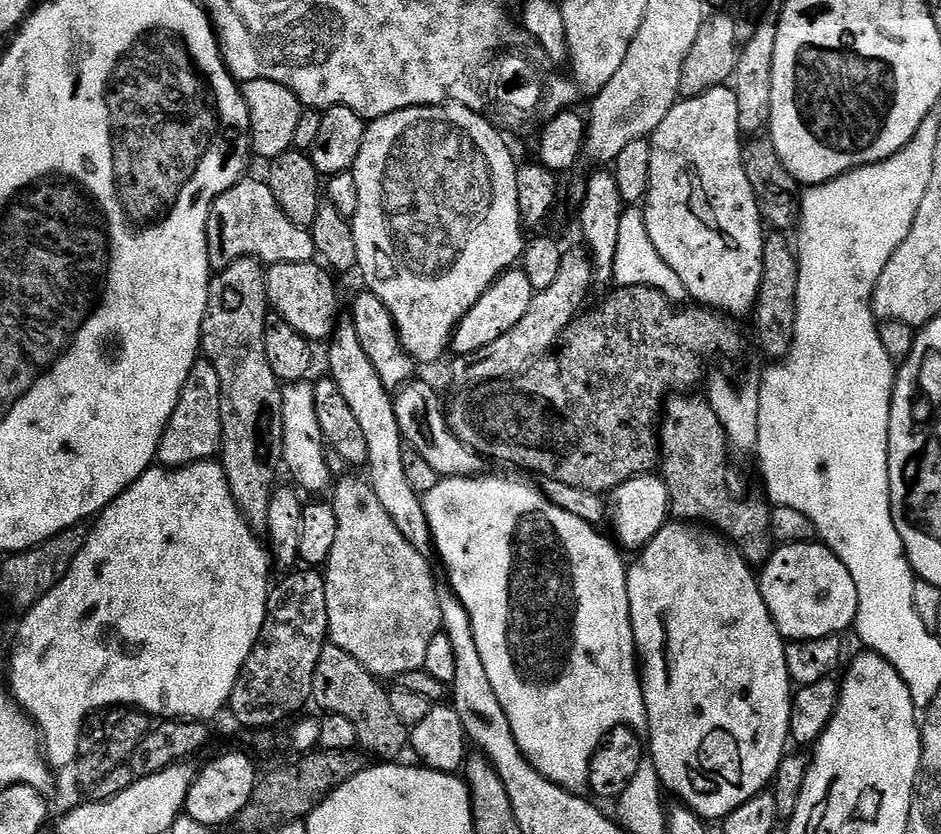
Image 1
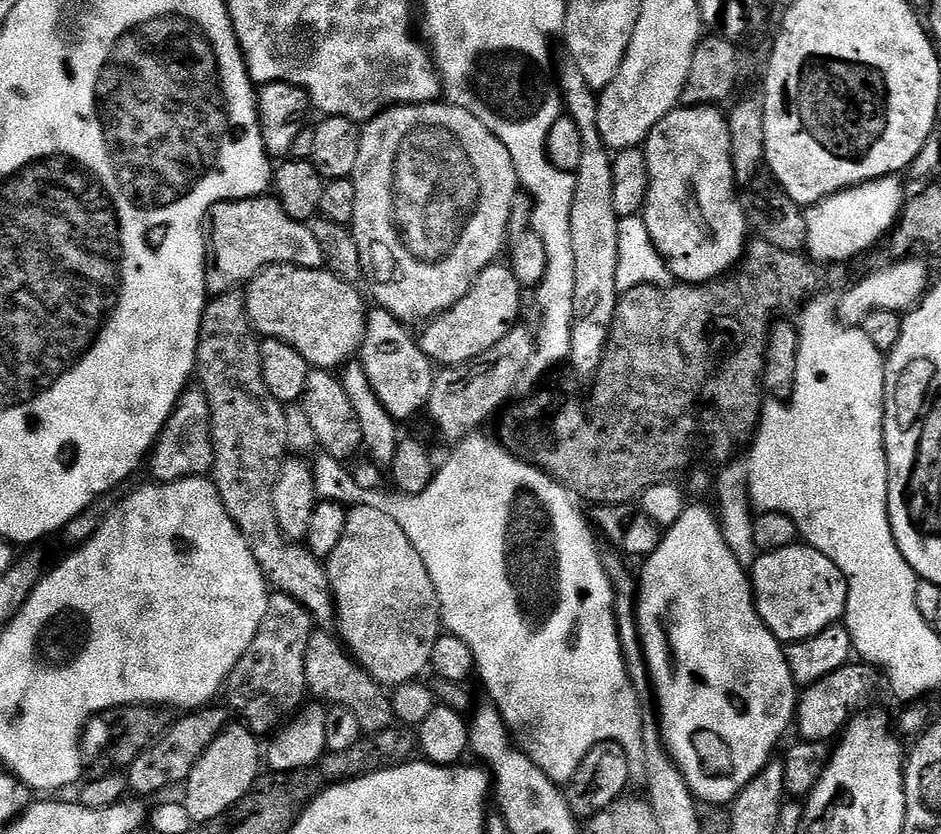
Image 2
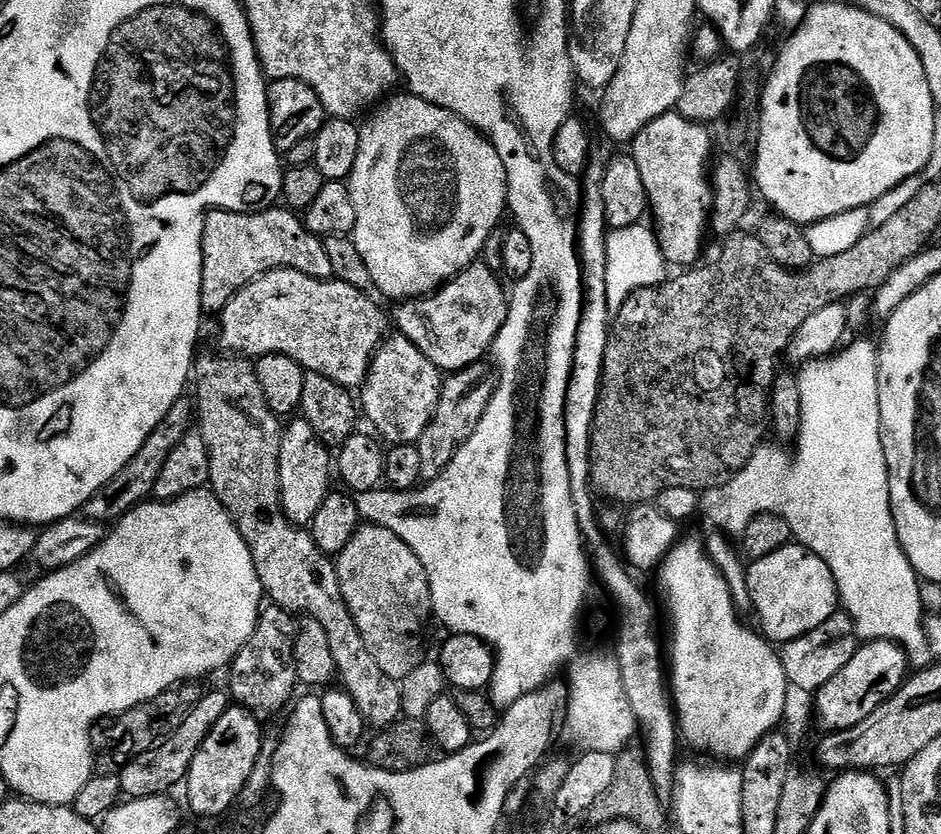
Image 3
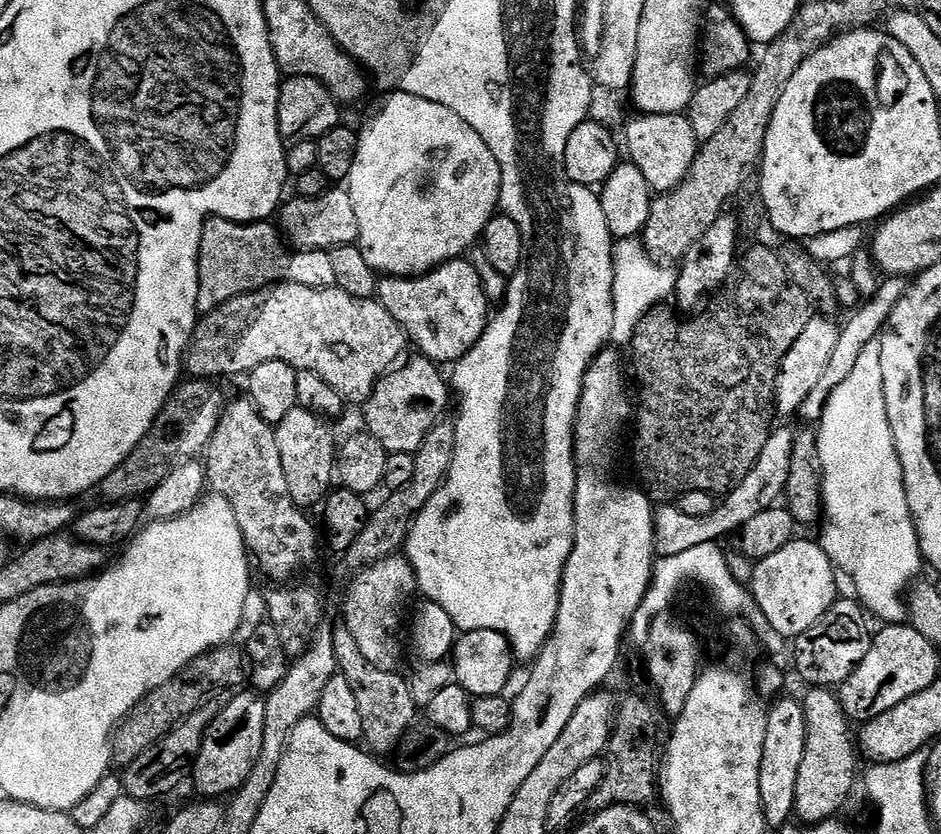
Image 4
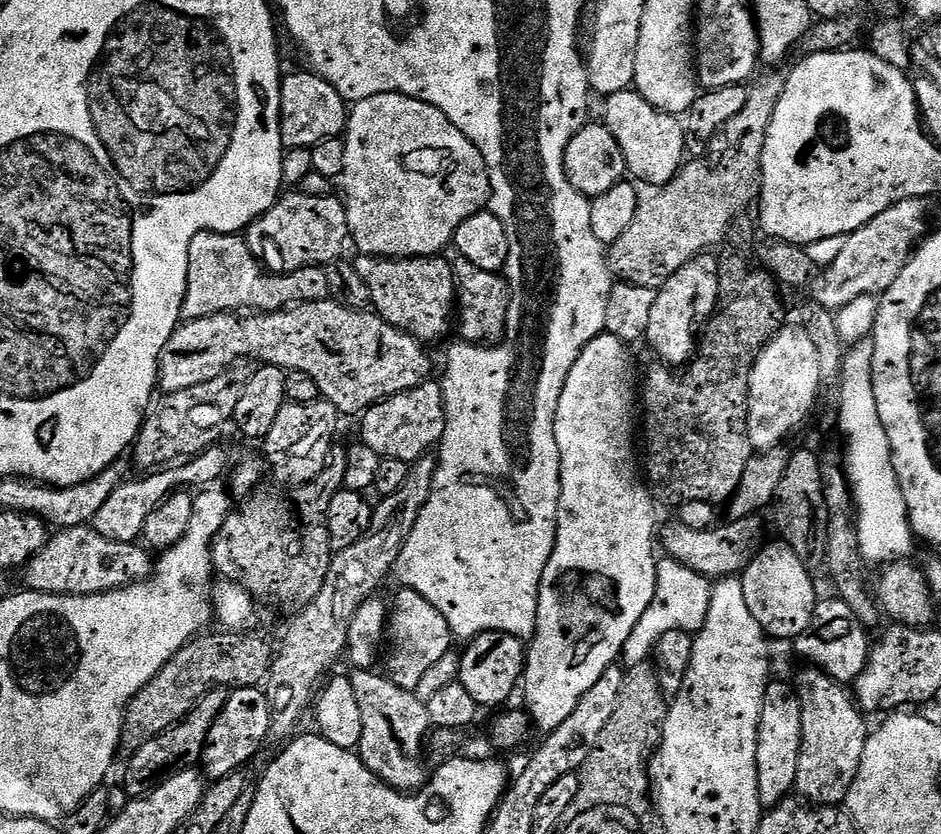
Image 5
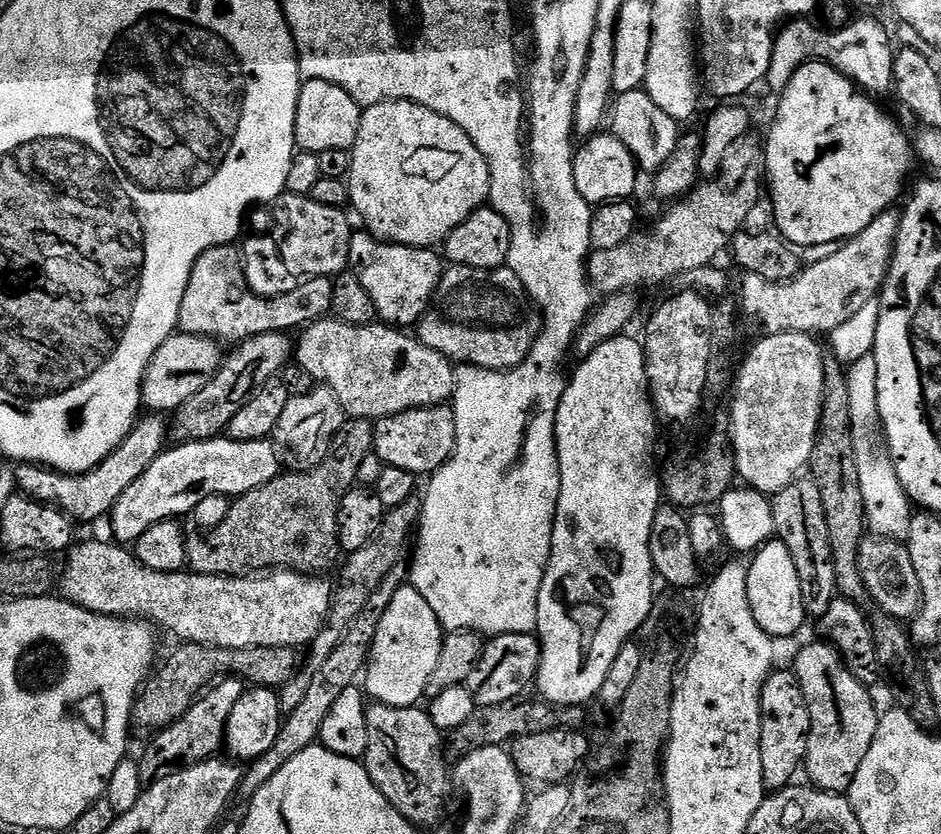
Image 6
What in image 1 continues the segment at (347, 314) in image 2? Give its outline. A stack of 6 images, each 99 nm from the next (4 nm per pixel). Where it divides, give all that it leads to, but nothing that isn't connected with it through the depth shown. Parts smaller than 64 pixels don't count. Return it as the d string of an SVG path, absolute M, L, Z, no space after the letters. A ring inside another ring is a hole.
M286 262L273 264L267 269L267 294L271 311L283 323L298 330L310 342L327 341L338 324L340 296L336 293L333 273L316 262ZM317 264L317 265L316 265ZM320 267L320 268L319 268ZM337 315L337 316L336 316Z

